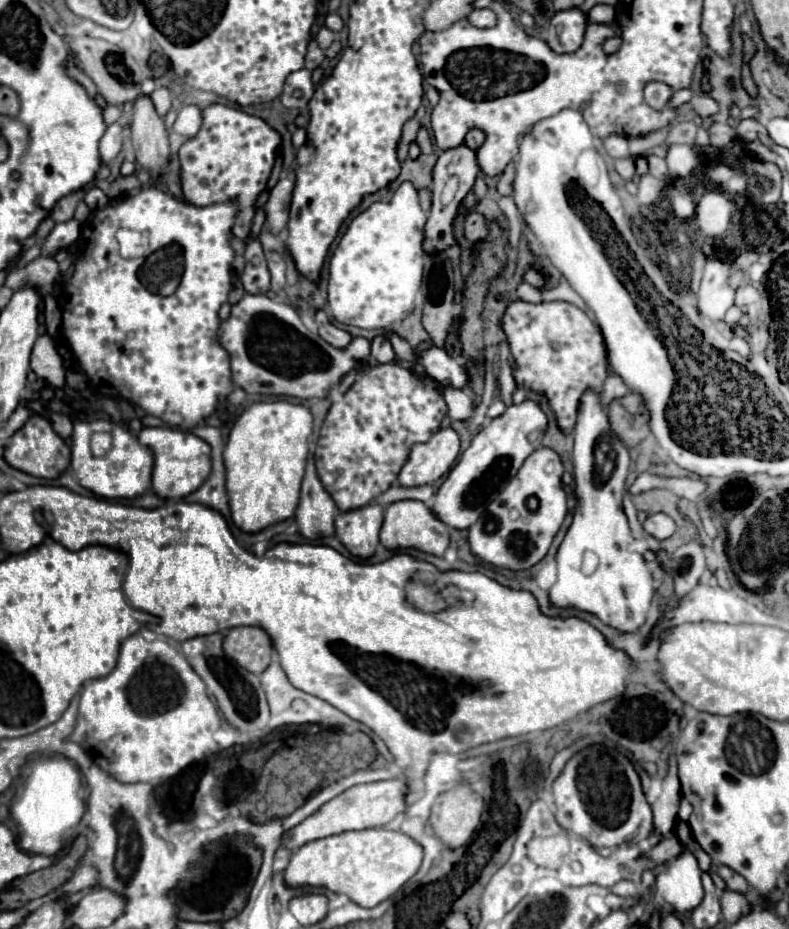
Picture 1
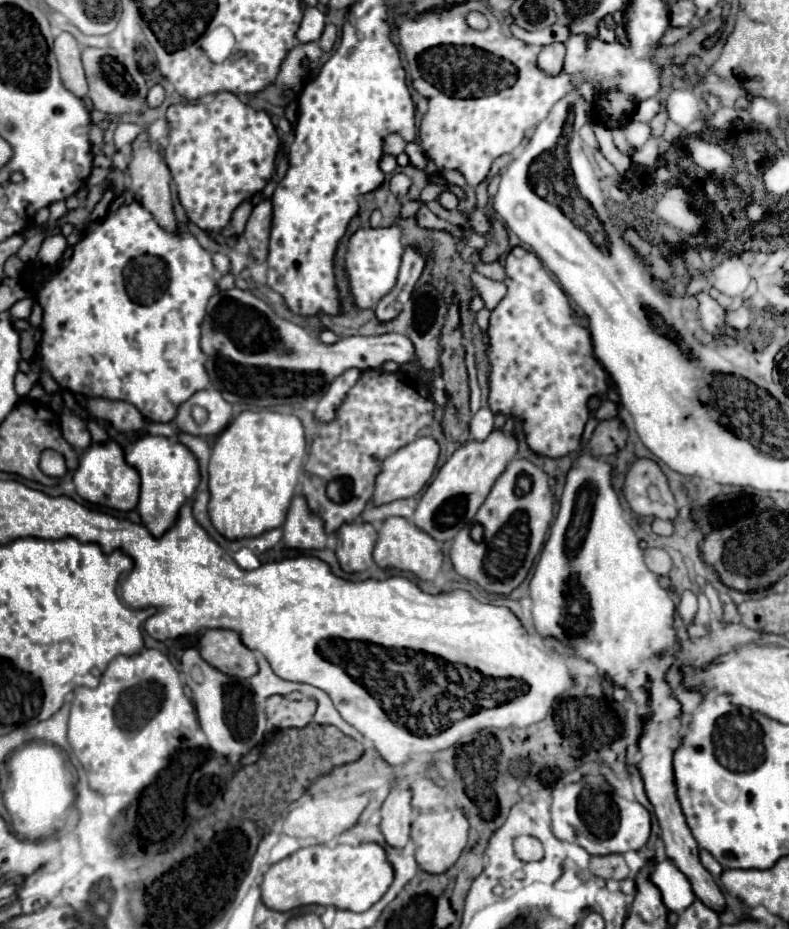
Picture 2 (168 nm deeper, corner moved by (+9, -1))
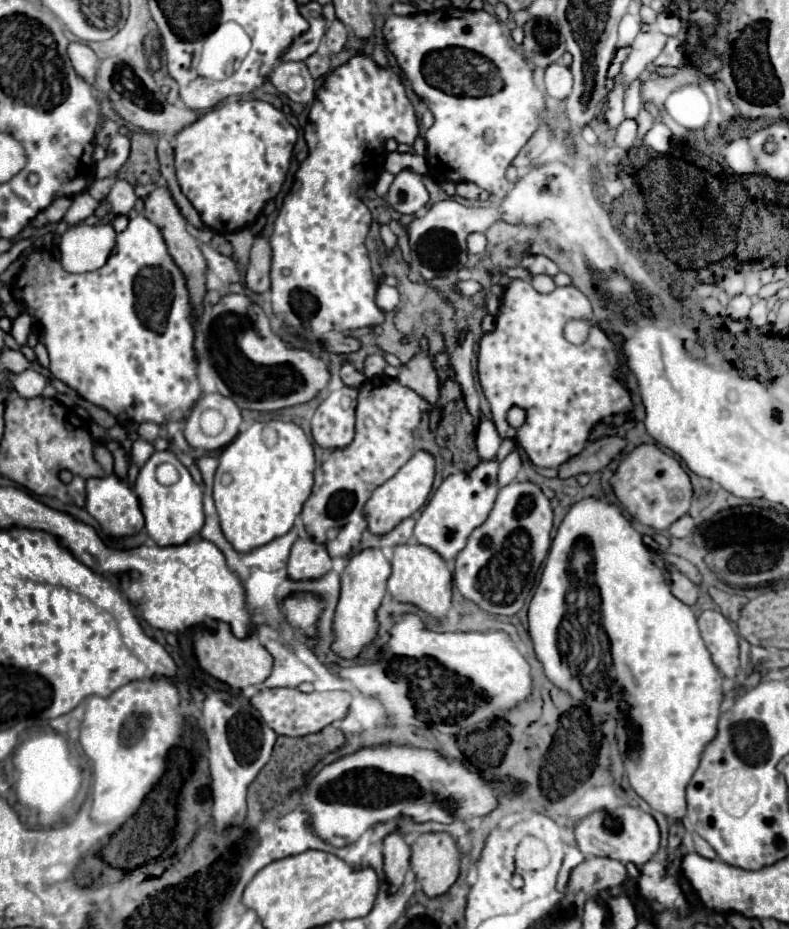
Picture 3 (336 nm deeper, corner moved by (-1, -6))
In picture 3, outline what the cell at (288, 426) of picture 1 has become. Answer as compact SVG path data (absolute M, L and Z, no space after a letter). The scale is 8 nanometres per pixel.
M253 421L221 451L219 467L215 473L213 497L225 539L239 553L247 553L285 535L293 527L295 517L301 513L303 503L311 493L313 469L315 469L313 445L299 425L291 421Z

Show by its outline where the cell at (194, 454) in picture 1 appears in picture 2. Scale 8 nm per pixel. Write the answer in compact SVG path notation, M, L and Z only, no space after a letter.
M149 434L125 446L125 462L129 462L129 466L133 466L141 478L141 498L137 506L141 520L145 528L159 538L165 534L165 530L169 530L169 526L173 526L181 506L199 484L197 460L181 442Z

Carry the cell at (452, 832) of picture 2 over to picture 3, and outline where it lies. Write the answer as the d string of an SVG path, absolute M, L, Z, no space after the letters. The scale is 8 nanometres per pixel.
M423 833L411 843L411 867L425 895L443 895L459 877L461 851L449 833Z

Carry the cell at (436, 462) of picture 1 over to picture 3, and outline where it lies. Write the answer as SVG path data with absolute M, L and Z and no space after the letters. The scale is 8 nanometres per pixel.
M421 449L389 481L385 481L373 491L373 497L365 507L371 533L383 535L383 531L391 531L391 527L395 527L399 519L405 519L407 515L413 515L417 509L421 509L431 493L433 479L435 479L435 459L429 451Z

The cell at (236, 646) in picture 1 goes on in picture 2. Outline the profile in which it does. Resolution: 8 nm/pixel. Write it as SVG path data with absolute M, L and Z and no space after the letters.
M205 630L199 640L201 658L223 674L235 678L249 678L257 674L255 652L243 646L239 634L233 630Z

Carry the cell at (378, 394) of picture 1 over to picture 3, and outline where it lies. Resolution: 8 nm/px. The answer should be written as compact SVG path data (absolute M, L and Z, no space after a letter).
M387 375L371 377L359 387L355 439L343 449L333 449L329 459L315 469L313 491L301 513L305 531L317 543L325 543L331 557L349 555L351 549L359 545L361 533L367 529L363 509L371 493L413 457L413 433L421 423L421 407L423 399L413 389Z

